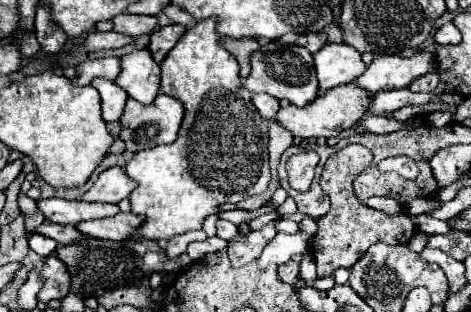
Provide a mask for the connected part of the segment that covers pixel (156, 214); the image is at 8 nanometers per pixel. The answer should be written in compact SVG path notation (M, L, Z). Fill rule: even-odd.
M217 18L199 20L165 56L161 62L161 92L181 100L185 106L179 136L171 144L137 152L125 166L127 176L137 182L137 188L129 194L131 212L145 216L145 222L135 234L147 240L169 240L177 234L199 230L207 216L219 212L221 204L261 194L267 190L271 180L267 122L257 114L257 108L251 104L251 92L247 92L239 80L239 62L219 42Z

